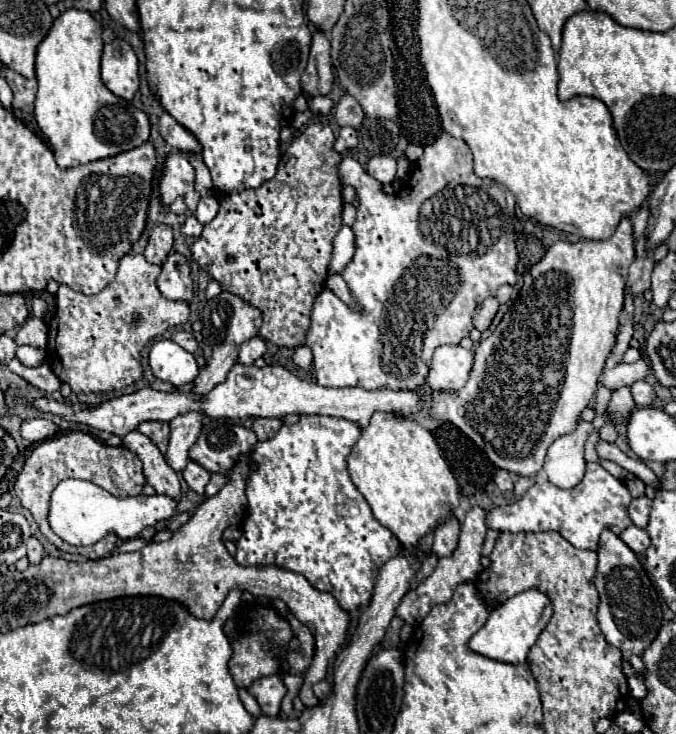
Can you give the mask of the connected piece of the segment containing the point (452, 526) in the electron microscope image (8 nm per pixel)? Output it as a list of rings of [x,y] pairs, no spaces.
[[[450,518],[442,526],[438,526],[434,532],[432,554],[436,554],[438,558],[452,556],[452,552],[458,546],[458,534],[460,534],[460,526],[458,526],[458,520],[454,520],[454,518]]]

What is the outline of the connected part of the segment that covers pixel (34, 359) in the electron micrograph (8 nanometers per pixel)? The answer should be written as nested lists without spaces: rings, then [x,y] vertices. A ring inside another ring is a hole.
[[[18,346],[16,350],[16,358],[24,364],[24,366],[38,366],[44,360],[44,350],[42,348],[32,348],[32,346]]]

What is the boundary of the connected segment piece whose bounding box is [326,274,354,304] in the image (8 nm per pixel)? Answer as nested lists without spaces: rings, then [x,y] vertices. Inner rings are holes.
[[[332,274],[332,276],[328,276],[326,288],[332,290],[342,302],[346,302],[346,304],[354,304],[354,298],[350,296],[350,290],[348,290],[348,286],[346,286],[346,282],[344,282],[344,278],[342,278],[340,274]]]

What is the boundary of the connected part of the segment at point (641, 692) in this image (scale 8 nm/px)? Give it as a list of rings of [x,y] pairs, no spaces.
[[[630,676],[628,678],[628,686],[630,686],[630,692],[632,692],[634,698],[640,698],[642,700],[648,694],[648,688],[644,686],[644,682],[638,676]]]

